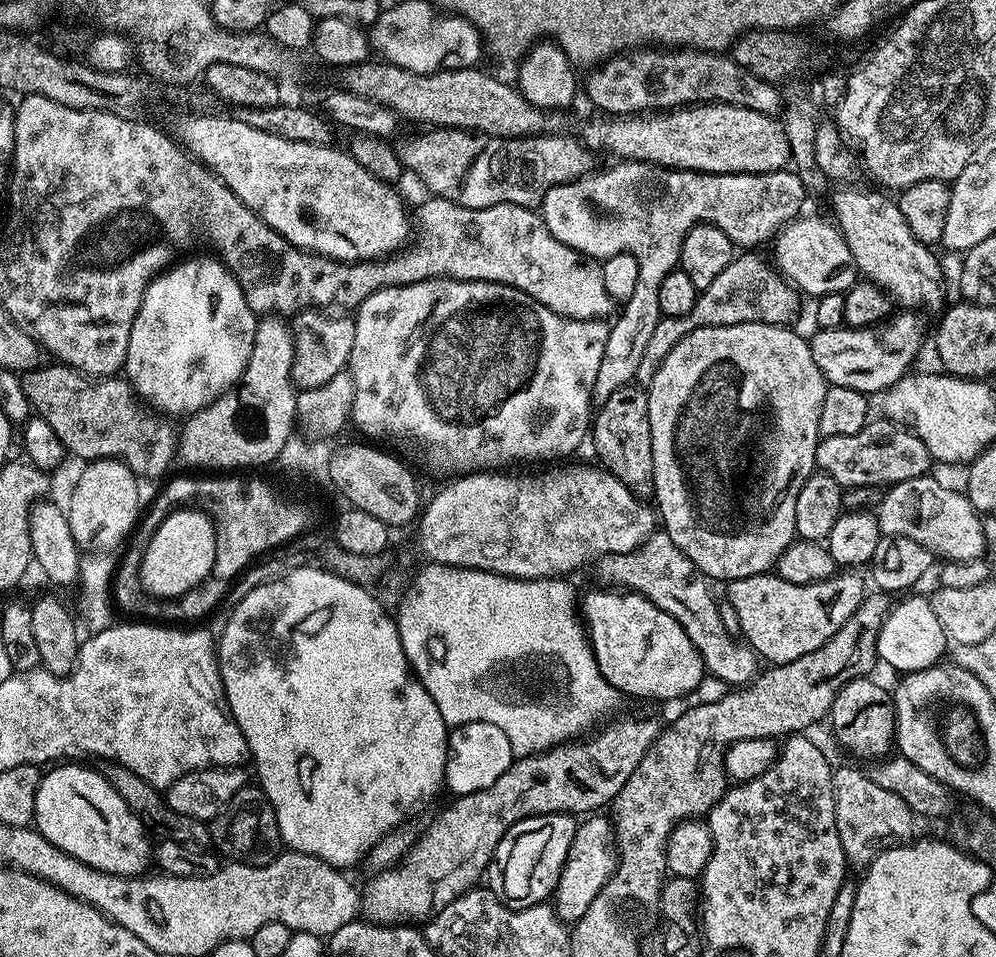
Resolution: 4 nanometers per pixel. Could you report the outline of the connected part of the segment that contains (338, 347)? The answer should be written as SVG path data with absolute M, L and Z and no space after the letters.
M305 308L291 317L290 327L295 342L291 376L297 389L322 386L347 367L350 350L353 348L355 319L346 314L332 316L326 313L321 309Z

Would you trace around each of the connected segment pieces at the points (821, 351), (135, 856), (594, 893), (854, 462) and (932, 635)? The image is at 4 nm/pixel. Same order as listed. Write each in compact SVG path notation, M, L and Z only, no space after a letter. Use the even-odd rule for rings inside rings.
M900 310L869 328L841 326L819 329L809 339L814 362L822 370L825 381L833 387L844 386L865 394L883 394L902 377L909 375L911 364L924 344L923 319L925 317L919 311Z
M60 762L55 766L49 767L47 771L41 775L40 785L38 786L38 794L34 798L34 827L36 831L50 841L54 846L58 846L58 850L62 850L66 854L70 854L74 858L78 858L83 864L89 864L91 868L97 868L103 872L108 872L111 876L138 876L149 871L148 863L151 865L154 860L154 844L148 841L148 832L145 821L140 819L130 810L130 806L119 796L118 791L114 790L114 786L109 782L105 773L98 770L95 772L92 768L83 768L80 764L72 764L76 762Z
M592 814L581 819L576 825L574 842L570 842L570 850L566 854L566 862L562 866L560 880L554 893L554 907L557 916L565 922L580 920L590 910L590 902L598 898L602 886L616 871L616 829L613 821L604 814Z
M873 419L862 430L858 430L858 434L823 437L816 448L817 469L830 474L830 478L834 478L834 482L838 482L845 490L883 489L910 478L929 475L931 468L928 467L933 467L934 461L923 442L907 428L891 419L883 419Z
M916 594L905 595L903 599L901 599L901 600L905 599L904 601L901 602L901 604L893 603L891 607L889 607L888 616L886 617L886 619L884 619L884 625L882 626L882 630L878 634L878 646L876 647L877 657L879 657L879 659L883 661L883 663L885 660L885 662L888 663L890 667L897 668L898 670L897 673L900 674L907 674L910 672L921 672L922 670L926 670L927 668L935 668L937 664L941 663L941 661L945 659L944 651L946 651L947 648L950 648L949 638L947 634L942 630L942 622L938 622L938 617L934 614L931 599L929 599L927 595L925 596L912 596L912 595Z

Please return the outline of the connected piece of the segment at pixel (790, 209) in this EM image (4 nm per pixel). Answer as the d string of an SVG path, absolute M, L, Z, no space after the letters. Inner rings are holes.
M624 160L616 163L618 165L612 166L602 172L601 170L596 170L585 175L582 179L571 180L570 183L559 184L556 187L552 187L547 191L546 198L540 207L540 213L543 220L546 222L547 229L553 234L554 238L557 238L560 242L565 242L568 246L574 249L578 249L581 253L587 256L589 259L594 259L598 262L603 262L608 257L613 257L618 253L631 253L634 258L638 261L638 279L637 285L634 288L634 294L630 296L628 300L623 303L622 308L624 310L621 312L618 320L615 322L614 326L611 328L609 334L607 331L606 339L603 341L603 356L602 363L598 370L598 376L595 378L594 390L592 391L592 400L595 405L601 405L606 402L610 395L614 394L614 390L618 390L622 385L631 383L635 379L636 375L636 362L629 359L629 361L616 362L616 350L618 346L626 346L630 348L630 344L634 342L634 336L642 334L642 338L638 338L638 346L642 344L644 340L644 332L646 330L654 330L661 320L661 313L659 308L659 302L657 300L659 294L659 288L665 278L673 269L679 265L679 260L681 256L681 248L690 229L699 223L708 223L717 226L728 236L728 238L737 247L742 248L742 246L756 246L768 239L773 239L778 231L785 226L785 224L791 223L793 220L797 219L800 214L798 210L798 198L792 193L792 191L797 191L799 189L799 177L790 170L780 169L777 172L763 172L758 175L746 175L744 172L737 172L734 175L728 174L718 174L714 175L712 172L694 172L694 171L682 171L680 169L669 169L660 168L656 165L647 164L644 161L629 161Z

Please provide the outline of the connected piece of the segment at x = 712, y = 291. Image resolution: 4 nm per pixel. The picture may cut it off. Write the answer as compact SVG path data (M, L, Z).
M742 254L737 255L714 278L714 282L699 293L699 299L709 303L722 325L758 322L788 326L795 320L802 303L801 293L797 292L767 259L765 260L760 256L752 256L747 260Z

